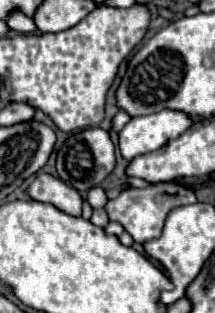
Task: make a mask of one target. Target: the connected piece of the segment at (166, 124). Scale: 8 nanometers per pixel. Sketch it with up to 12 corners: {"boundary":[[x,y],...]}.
{"boundary":[[184,112],[132,118],[120,132],[126,160],[162,148],[190,128]]}

